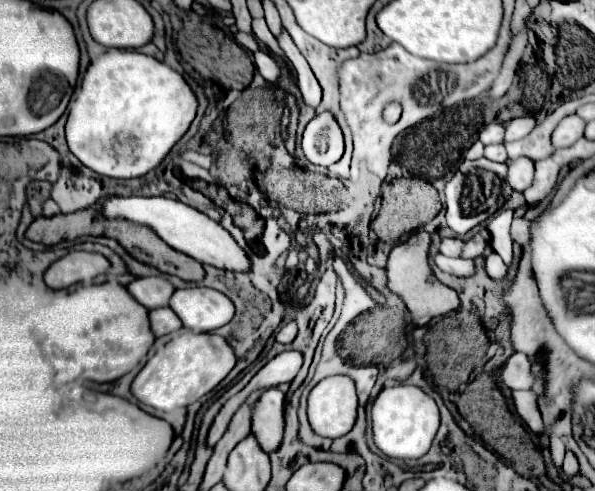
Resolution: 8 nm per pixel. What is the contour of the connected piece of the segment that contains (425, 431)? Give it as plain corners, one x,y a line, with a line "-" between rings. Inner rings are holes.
417,386
385,388
373,402
373,440
375,446
395,460
415,460
429,452
439,430
439,408
431,396

